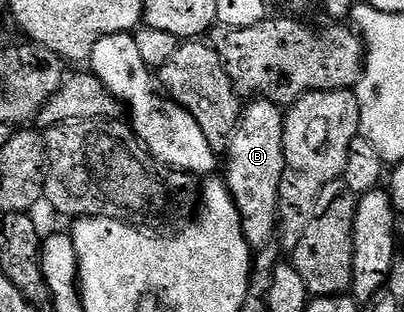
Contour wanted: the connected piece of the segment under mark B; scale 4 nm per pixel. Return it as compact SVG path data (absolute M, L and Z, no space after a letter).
M253 99L244 106L241 122L229 140L227 156L229 162L224 162L223 180L233 195L233 201L241 215L241 226L245 231L245 238L251 247L260 247L274 240L279 229L277 208L281 202L281 182L285 180L285 113L282 106L276 105L268 99Z

